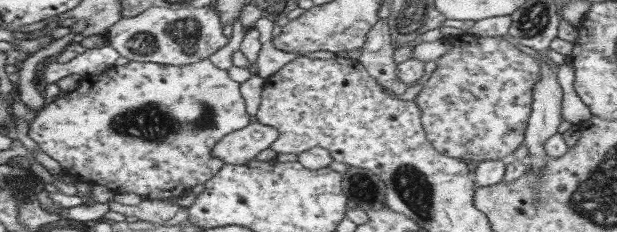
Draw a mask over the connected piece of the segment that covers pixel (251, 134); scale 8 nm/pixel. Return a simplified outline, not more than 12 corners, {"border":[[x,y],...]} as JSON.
{"border":[[255,122],[211,149],[226,164],[245,165],[279,137]]}

